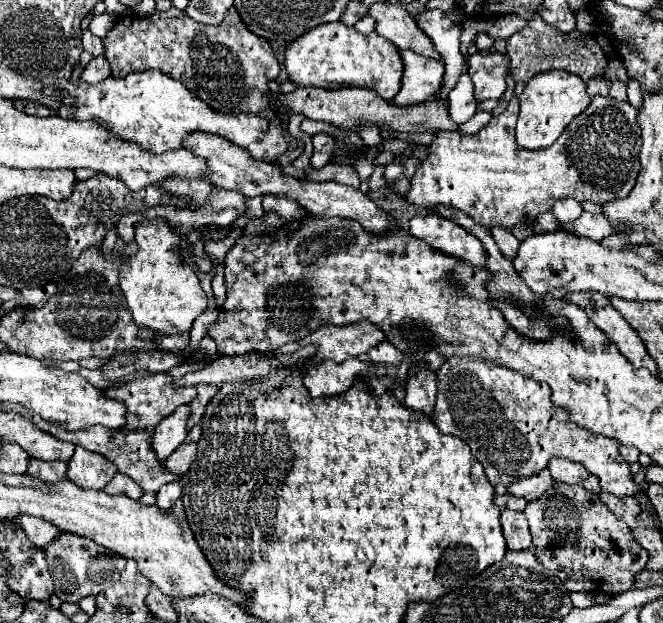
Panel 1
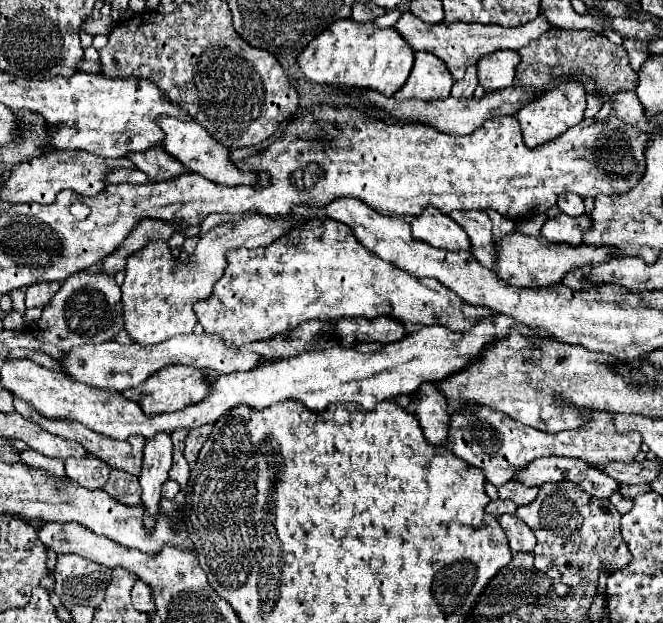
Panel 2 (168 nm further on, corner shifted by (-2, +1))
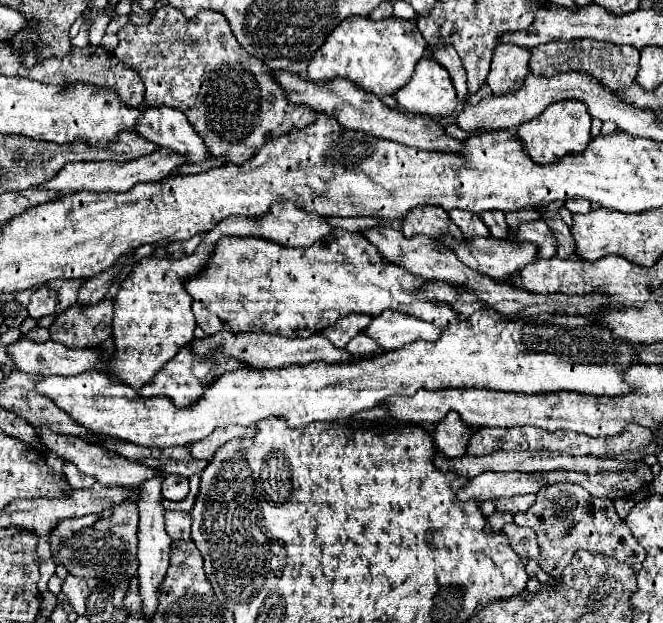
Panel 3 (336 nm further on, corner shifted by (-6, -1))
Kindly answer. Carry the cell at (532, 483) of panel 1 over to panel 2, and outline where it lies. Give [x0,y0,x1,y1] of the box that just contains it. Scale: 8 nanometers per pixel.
[498,481,538,507]

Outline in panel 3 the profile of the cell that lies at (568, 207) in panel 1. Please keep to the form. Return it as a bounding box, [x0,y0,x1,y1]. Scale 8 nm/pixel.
[564,199,590,213]

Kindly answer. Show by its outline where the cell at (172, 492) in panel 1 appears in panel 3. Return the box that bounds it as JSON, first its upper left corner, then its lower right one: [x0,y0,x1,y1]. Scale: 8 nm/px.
[162,475,188,501]

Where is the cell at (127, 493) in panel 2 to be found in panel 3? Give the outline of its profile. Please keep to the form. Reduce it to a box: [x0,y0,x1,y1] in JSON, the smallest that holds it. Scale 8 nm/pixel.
[54,499,139,585]

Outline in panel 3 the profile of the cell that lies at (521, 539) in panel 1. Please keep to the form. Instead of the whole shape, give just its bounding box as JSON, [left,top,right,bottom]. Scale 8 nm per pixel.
[502,523,538,559]

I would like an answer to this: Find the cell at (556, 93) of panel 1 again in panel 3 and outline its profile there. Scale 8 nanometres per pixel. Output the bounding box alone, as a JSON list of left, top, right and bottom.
[516,99,590,165]

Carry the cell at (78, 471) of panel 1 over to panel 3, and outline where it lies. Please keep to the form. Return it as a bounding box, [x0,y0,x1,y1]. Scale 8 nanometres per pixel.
[64,461,96,489]

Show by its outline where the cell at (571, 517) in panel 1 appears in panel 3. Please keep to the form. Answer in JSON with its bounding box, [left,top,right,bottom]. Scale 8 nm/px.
[514,483,644,577]

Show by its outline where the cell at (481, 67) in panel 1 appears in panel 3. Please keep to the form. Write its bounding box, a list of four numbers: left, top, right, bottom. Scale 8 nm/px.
[486,43,530,95]

